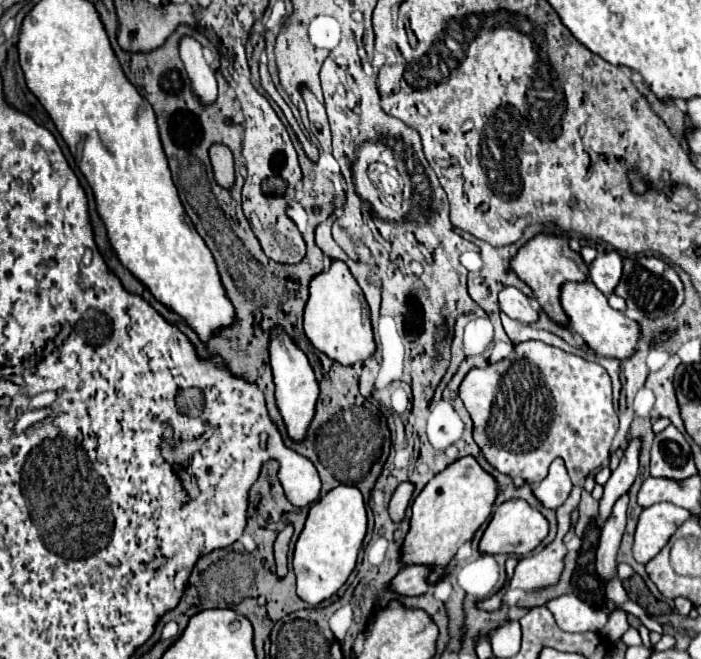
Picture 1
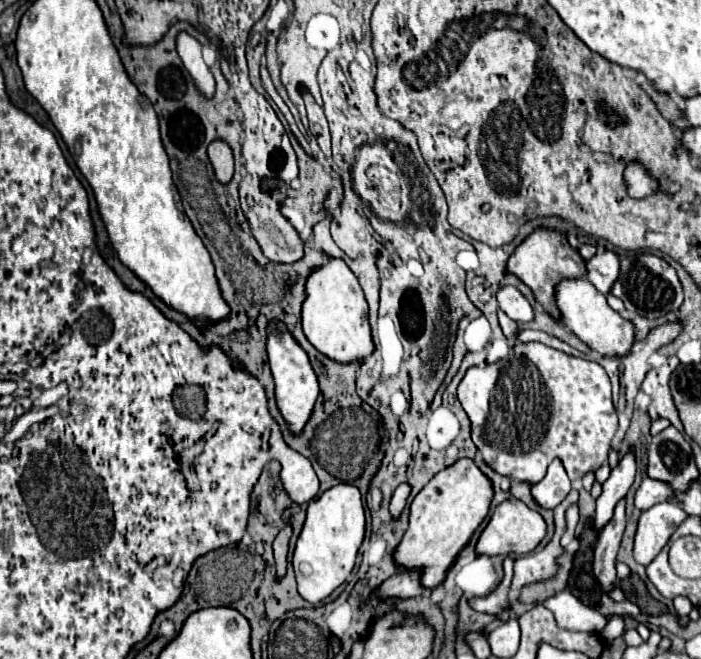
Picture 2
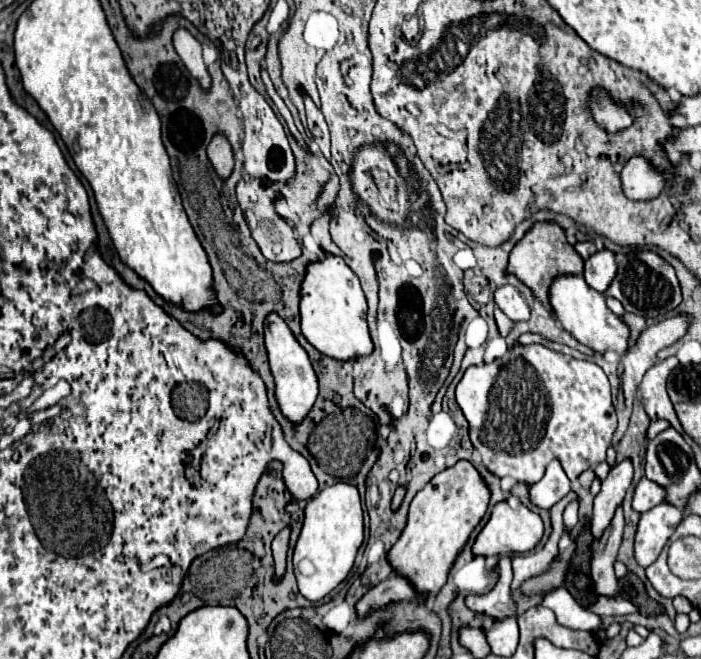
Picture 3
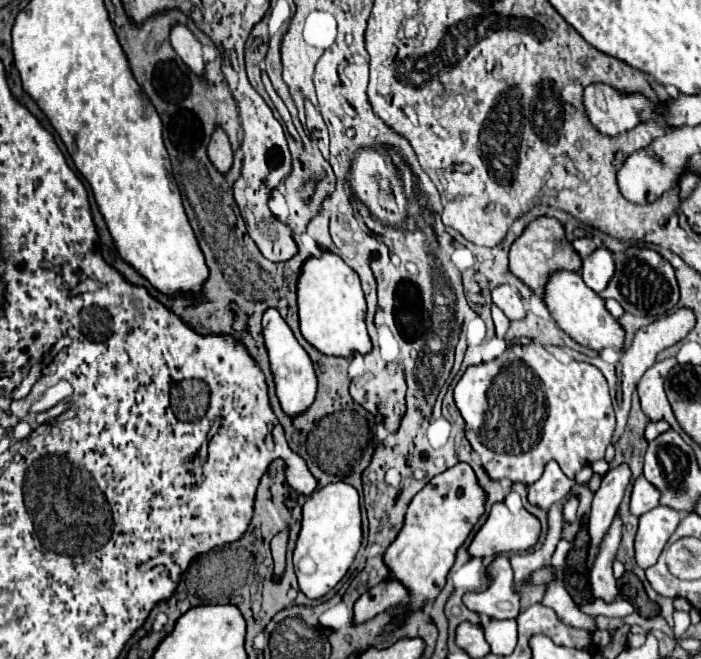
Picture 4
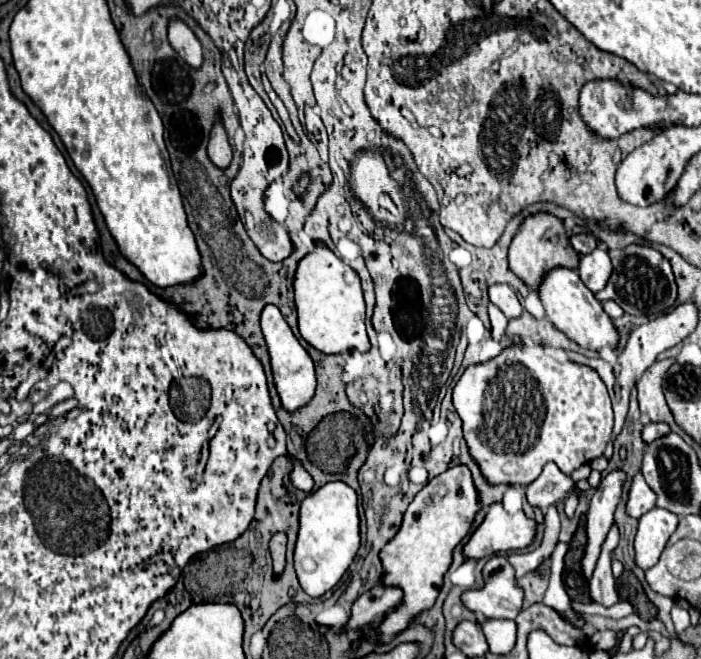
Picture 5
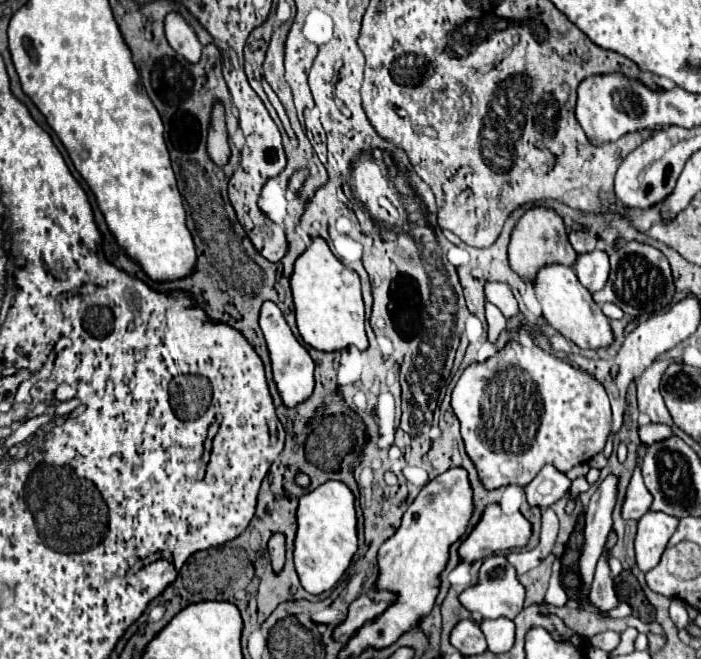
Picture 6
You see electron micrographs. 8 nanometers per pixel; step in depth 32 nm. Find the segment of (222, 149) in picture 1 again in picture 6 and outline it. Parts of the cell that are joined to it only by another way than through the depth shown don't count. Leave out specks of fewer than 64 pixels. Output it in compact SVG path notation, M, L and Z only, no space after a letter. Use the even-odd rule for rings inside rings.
M214 104L214 110L212 110L212 122L210 122L210 132L208 132L208 156L212 158L214 164L220 164L220 166L224 166L230 158L222 104Z

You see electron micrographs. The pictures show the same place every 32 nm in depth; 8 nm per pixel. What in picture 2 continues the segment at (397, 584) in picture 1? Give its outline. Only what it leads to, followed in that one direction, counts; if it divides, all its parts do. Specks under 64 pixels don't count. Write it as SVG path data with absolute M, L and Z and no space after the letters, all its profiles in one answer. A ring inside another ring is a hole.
M398 570L392 578L388 578L378 590L372 592L372 598L414 598L422 596L426 588L420 584L420 570Z

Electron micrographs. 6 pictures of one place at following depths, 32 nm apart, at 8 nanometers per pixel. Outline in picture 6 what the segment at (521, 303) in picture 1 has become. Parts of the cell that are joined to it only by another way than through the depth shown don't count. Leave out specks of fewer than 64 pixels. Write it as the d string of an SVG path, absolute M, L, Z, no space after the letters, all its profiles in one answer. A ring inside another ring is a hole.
M488 282L486 284L486 298L488 302L492 302L494 306L500 308L500 312L506 318L514 318L520 314L518 310L518 302L512 294L512 288L508 284L498 284L498 282Z

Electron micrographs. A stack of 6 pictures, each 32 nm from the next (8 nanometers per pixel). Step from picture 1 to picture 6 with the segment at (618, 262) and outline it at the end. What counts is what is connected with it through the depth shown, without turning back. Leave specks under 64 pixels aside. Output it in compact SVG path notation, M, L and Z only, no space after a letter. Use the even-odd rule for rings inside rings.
M594 250L588 254L580 254L576 260L576 276L578 280L590 290L590 292L598 292L604 288L608 274L610 274L610 262L608 262L608 254L602 250Z

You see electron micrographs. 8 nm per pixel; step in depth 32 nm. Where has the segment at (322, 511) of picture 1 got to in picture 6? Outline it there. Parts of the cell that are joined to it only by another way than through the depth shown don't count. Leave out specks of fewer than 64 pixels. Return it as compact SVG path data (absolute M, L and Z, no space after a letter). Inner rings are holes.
M330 480L300 498L294 564L300 584L306 592L318 596L330 590L342 578L358 550L356 522L354 494L346 484L340 484L338 480Z

